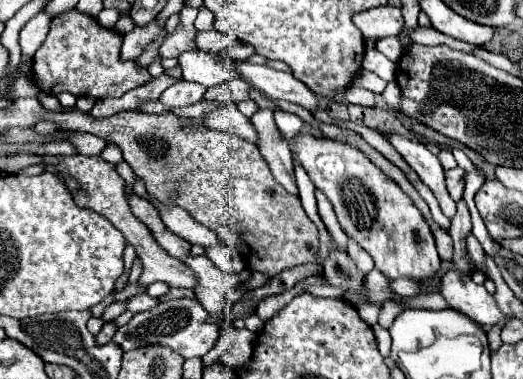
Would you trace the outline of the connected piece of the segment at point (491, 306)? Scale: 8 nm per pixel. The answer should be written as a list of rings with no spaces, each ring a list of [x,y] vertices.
[[[449,269],[443,279],[439,293],[445,297],[451,309],[467,315],[479,325],[495,325],[505,315],[497,309],[493,295],[487,293],[483,285],[475,285],[471,275],[461,273],[459,269]]]

